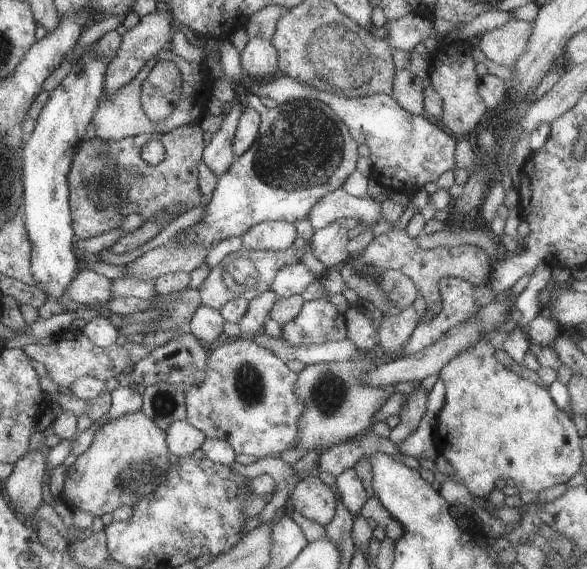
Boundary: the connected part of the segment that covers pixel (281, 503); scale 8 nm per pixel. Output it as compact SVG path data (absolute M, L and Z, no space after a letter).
M280 456L259 458L251 465L242 465L234 461L230 465L239 475L253 479L261 474L269 474L275 480L276 489L272 500L263 508L262 523L267 523L287 509L288 500L294 487L298 484L299 474L294 465L286 463Z

